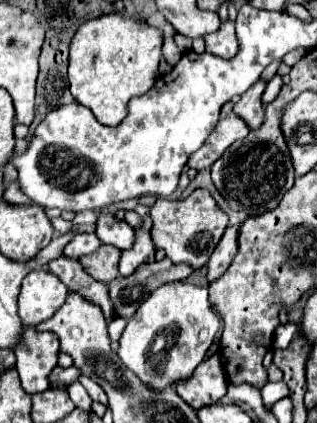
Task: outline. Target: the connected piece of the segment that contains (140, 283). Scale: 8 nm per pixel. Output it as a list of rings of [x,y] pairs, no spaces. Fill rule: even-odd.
[[[170,259],[154,261],[140,265],[130,277],[114,279],[108,285],[110,301],[114,301],[114,309],[118,317],[130,319],[132,313],[142,305],[142,301],[154,291],[156,287],[168,283],[168,281],[182,281],[186,279],[194,269],[188,265],[174,265]]]

